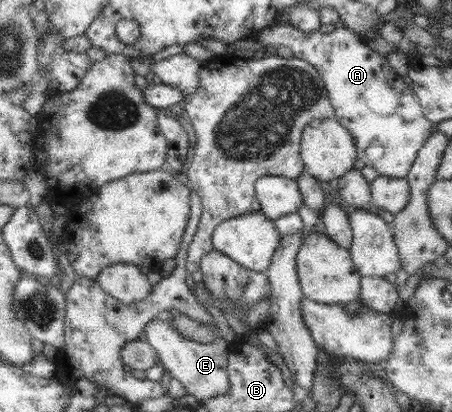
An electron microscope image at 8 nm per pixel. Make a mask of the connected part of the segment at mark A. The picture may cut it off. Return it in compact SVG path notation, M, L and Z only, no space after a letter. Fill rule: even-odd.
M276 25L266 28L261 33L260 41L268 49L287 46L292 50L294 57L304 59L319 70L328 90L328 98L335 106L335 119L347 127L354 138L359 166L372 167L382 176L401 179L408 176L418 151L432 134L433 122L424 116L422 106L411 87L392 69L385 56L368 47L362 38L342 25L338 25L329 34L320 31L308 33L290 25Z

